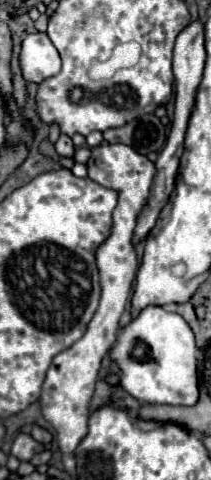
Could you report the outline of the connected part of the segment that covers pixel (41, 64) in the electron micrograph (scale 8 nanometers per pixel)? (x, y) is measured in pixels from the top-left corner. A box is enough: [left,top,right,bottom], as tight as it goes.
[21,33,61,83]

